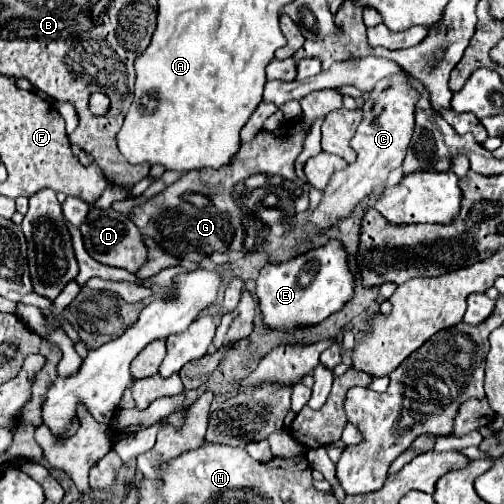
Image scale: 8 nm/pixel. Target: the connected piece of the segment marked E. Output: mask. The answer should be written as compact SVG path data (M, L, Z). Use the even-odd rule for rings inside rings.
M329 240L325 248L309 250L285 264L267 264L257 276L257 304L261 322L267 330L291 332L295 326L315 326L329 314L343 308L353 298L353 274L345 264L345 252L339 240Z

